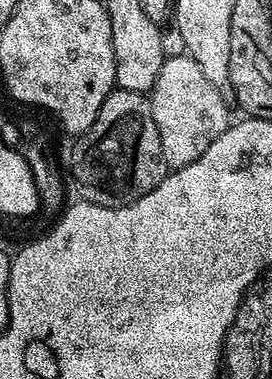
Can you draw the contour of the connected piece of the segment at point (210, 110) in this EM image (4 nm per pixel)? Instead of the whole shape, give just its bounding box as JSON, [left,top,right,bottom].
[148,55,231,170]

